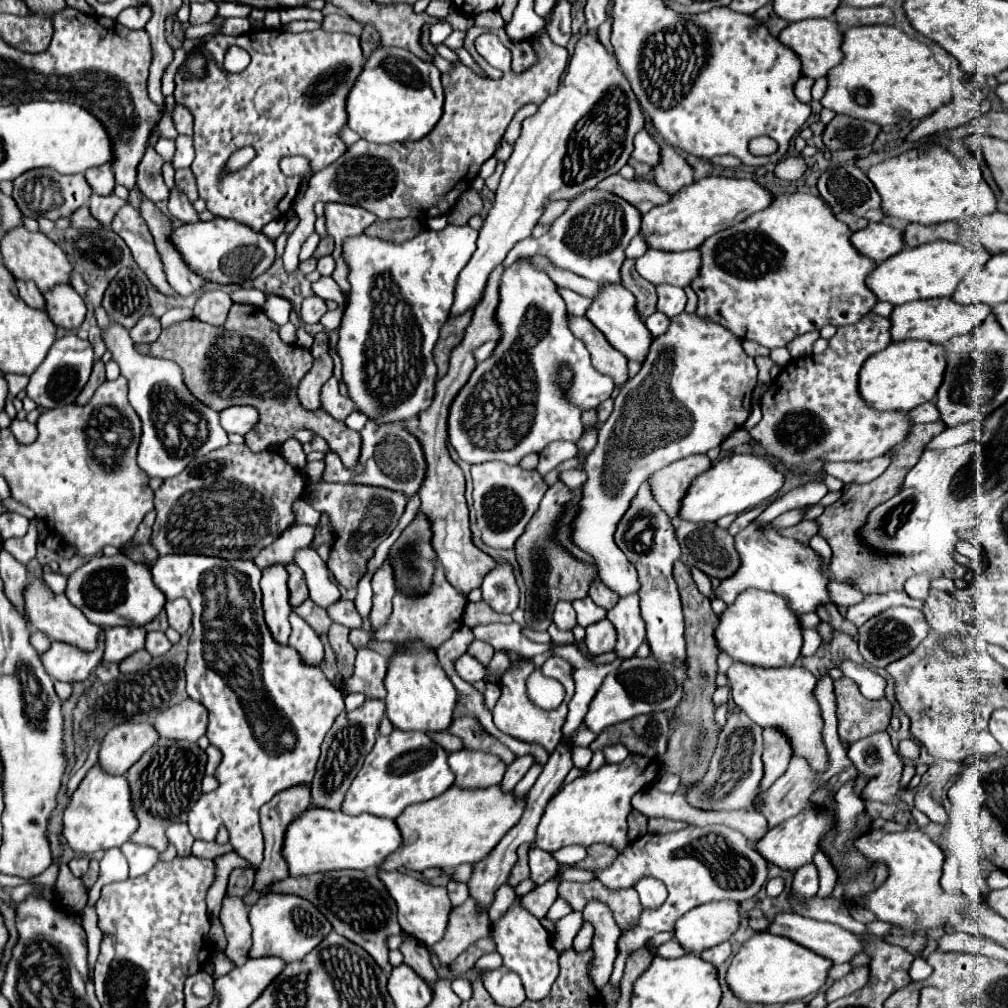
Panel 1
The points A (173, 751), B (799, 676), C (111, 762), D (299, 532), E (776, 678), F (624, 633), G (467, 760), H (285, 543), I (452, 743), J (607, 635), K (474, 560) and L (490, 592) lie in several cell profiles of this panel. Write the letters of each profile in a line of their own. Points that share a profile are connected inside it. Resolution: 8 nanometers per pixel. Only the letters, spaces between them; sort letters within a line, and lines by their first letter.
A
B E
C
D H
F
G
I
J
K
L

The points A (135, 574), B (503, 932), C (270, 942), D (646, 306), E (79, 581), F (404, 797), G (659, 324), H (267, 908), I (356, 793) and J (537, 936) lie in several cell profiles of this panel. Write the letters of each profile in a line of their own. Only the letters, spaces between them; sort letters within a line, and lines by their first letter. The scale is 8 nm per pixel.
A E
B J
C H
D
F I
G

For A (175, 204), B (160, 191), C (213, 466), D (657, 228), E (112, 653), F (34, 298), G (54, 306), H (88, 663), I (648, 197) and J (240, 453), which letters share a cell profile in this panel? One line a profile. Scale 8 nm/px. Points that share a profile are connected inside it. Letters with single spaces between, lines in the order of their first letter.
A
B
C J
D
E
F
G
H
I

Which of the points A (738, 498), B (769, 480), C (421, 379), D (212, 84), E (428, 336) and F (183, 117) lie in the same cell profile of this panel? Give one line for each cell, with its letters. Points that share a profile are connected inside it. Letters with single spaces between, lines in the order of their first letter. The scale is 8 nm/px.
A B
C E
D
F

